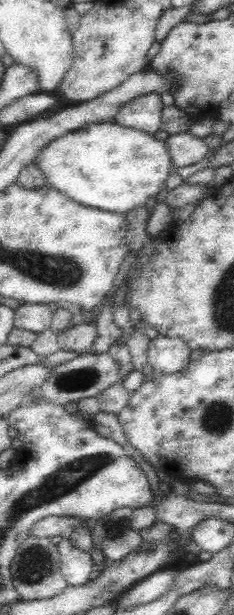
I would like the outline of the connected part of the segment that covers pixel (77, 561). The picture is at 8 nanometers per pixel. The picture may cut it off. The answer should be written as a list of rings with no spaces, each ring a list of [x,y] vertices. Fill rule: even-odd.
[[[62,540],[57,549],[61,556],[60,572],[68,586],[84,586],[90,581],[94,567],[90,551],[84,552],[72,547],[71,540]]]

